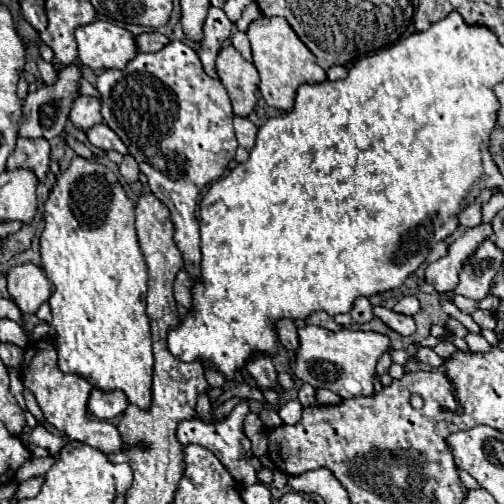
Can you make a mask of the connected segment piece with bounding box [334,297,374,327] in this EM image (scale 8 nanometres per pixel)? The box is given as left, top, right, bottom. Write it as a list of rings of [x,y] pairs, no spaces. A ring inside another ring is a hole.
[[[358,297],[358,299],[354,301],[354,307],[352,307],[348,313],[336,315],[334,319],[336,319],[338,325],[350,327],[350,325],[364,325],[364,323],[368,323],[372,317],[374,317],[374,315],[372,315],[372,305],[370,305],[370,301],[368,301],[366,297]]]

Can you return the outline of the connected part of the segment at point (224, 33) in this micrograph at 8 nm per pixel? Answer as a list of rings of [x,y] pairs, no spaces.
[[[210,7],[204,27],[202,27],[202,41],[200,41],[198,57],[204,65],[204,71],[214,79],[216,79],[216,67],[214,67],[216,53],[220,51],[222,43],[230,37],[230,33],[232,33],[232,21],[226,17],[226,13],[218,7]]]

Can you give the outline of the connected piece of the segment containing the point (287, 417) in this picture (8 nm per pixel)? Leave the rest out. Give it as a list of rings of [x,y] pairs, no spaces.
[[[292,399],[292,401],[288,401],[284,407],[280,407],[280,417],[282,417],[282,421],[284,423],[290,423],[290,425],[294,425],[294,423],[298,423],[300,421],[300,415],[302,415],[302,405],[300,405],[300,401],[298,399]]]

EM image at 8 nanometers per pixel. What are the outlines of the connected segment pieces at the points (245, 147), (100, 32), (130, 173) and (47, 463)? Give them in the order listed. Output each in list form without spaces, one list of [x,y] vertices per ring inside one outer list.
[[[236,117],[236,119],[234,119],[234,131],[236,131],[236,137],[238,137],[236,161],[238,161],[238,163],[244,163],[244,161],[248,161],[250,151],[252,151],[252,147],[254,147],[258,127],[256,127],[254,123],[250,123],[248,119],[244,119],[244,117]]]
[[[94,21],[76,29],[78,59],[90,69],[124,69],[136,55],[134,37],[112,23]]]
[[[126,155],[124,161],[120,163],[120,175],[126,179],[126,183],[138,181],[138,163],[132,155]]]
[[[32,457],[28,459],[18,471],[16,471],[16,479],[18,483],[30,479],[30,477],[38,477],[38,475],[44,475],[50,467],[52,467],[52,461],[54,457],[46,457],[46,459],[38,459],[38,457]]]

